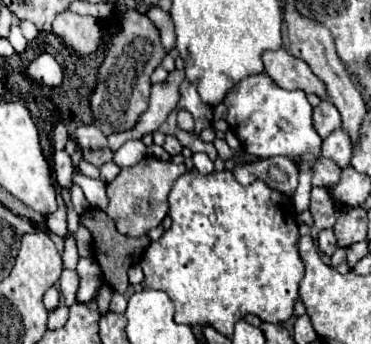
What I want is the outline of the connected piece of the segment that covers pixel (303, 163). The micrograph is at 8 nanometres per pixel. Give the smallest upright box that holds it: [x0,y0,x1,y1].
[224,73,322,211]

